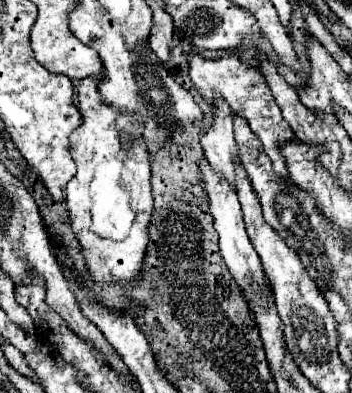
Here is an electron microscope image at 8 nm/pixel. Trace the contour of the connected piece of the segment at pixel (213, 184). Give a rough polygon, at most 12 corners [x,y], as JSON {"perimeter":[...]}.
{"perimeter":[[199,160],[225,264],[251,302],[251,278],[265,286],[237,194]]}

